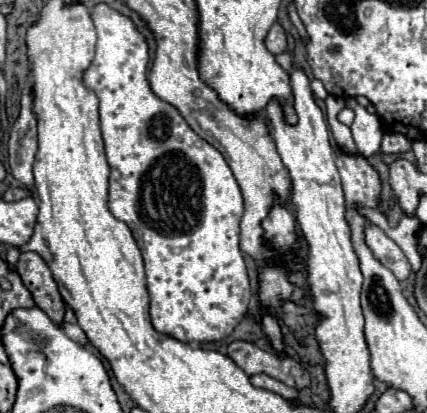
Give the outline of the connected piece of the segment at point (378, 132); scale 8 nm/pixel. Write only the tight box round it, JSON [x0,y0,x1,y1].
[346,98,384,158]

